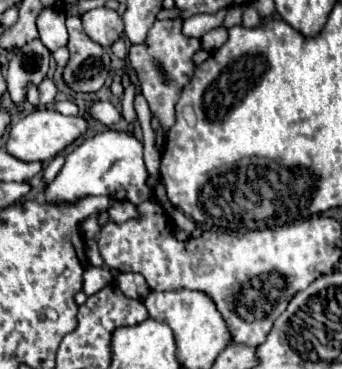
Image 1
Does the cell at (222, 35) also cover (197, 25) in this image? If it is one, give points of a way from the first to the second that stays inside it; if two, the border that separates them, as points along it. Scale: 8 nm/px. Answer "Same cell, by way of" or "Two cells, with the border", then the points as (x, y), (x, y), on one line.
Two cells, with the border (200, 41), (200, 38), (202, 38), (204, 34), (210, 32), (210, 30), (214, 30), (214, 28), (223, 27)

